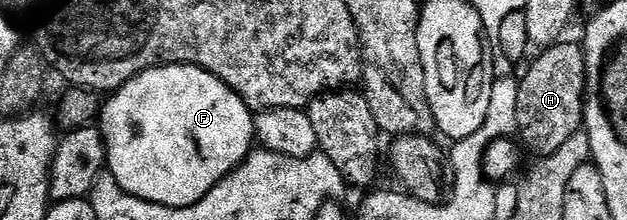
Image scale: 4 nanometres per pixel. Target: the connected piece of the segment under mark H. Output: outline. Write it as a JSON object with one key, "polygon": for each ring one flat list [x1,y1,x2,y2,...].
{"polygon":[[559,40,552,46,545,47,541,51,542,54,530,67,526,70,526,75,521,75,518,83,518,95,516,96,516,120,518,121,518,129,516,131,517,137,520,139,521,145,527,150,530,149,532,153,538,154,539,159,547,158,552,152,556,152,556,148,561,148,573,134,579,133,583,129,584,123,582,121,582,112,584,109,584,91,586,88,586,75,584,73,584,50,577,41,566,42,567,40]]}

